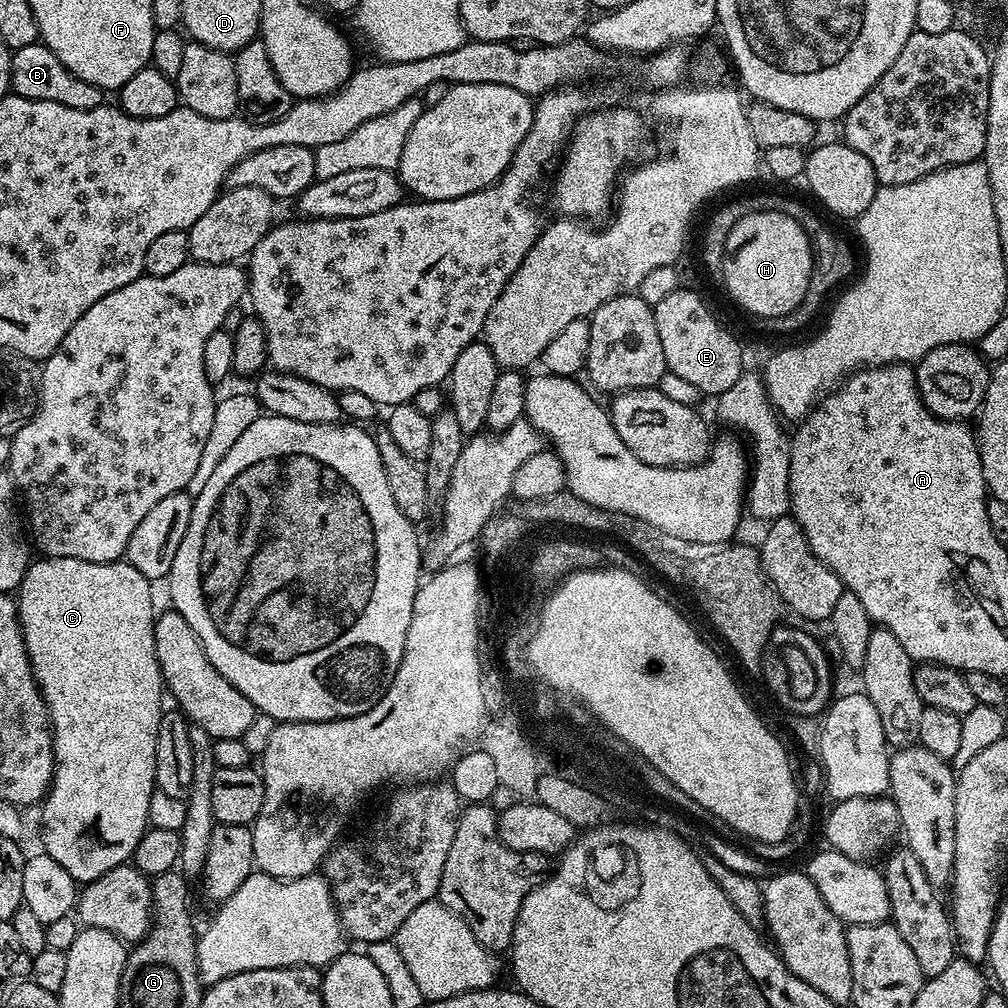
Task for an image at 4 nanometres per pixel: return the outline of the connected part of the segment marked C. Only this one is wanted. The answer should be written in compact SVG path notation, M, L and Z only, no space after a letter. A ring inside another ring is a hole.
M67 554L45 557L45 560L33 559L29 563L15 597L24 645L32 660L36 684L48 707L56 745L56 770L51 789L42 804L43 851L53 856L77 885L83 886L102 878L102 874L114 870L119 864L129 863L138 842L150 827L150 798L157 791L156 744L162 735L162 677L154 642L153 585L123 559L99 564ZM83 832L93 832L108 848L56 848L56 836L68 844Z

